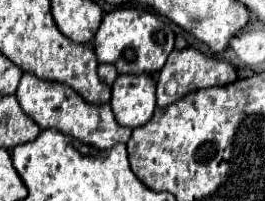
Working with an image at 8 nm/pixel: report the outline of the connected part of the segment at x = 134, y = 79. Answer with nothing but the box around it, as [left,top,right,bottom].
[109,75,155,127]

